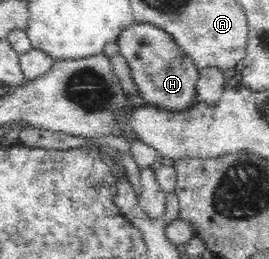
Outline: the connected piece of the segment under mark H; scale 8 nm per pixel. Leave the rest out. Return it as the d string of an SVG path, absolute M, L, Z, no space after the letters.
M135 23L119 35L120 54L127 59L135 82L147 103L157 104L169 110L182 110L193 107L196 101L196 83L199 70L193 60L185 55L175 40L156 25Z

